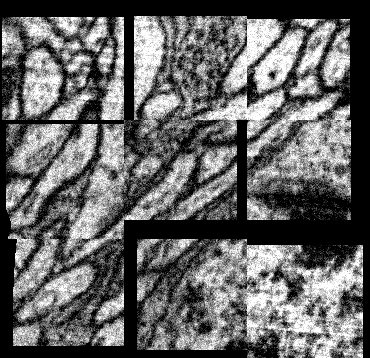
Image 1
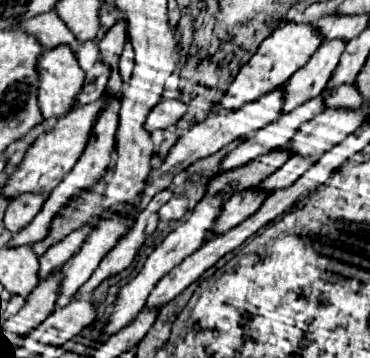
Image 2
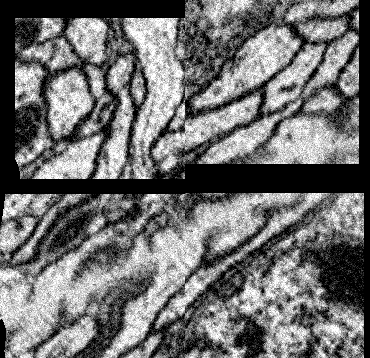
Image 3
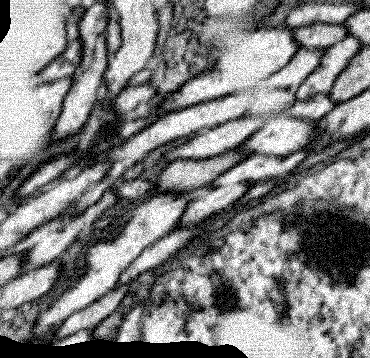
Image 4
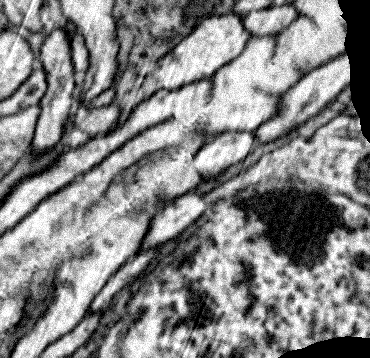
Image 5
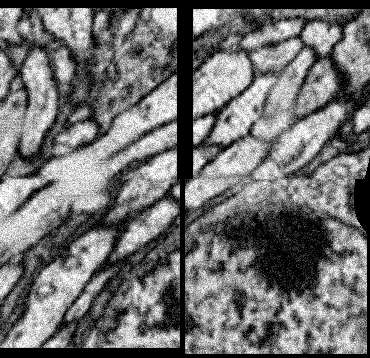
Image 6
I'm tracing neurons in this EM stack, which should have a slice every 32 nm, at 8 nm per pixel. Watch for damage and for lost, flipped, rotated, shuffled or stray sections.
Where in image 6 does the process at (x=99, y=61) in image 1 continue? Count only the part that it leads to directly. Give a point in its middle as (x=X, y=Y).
(x=64, y=64)

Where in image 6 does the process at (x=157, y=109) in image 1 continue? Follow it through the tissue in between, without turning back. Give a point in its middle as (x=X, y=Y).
(x=81, y=134)

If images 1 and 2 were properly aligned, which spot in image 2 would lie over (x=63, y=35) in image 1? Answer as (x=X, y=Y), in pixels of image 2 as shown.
(x=83, y=40)

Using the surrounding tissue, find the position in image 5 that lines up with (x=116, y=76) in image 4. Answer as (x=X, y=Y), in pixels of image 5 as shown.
(x=86, y=97)

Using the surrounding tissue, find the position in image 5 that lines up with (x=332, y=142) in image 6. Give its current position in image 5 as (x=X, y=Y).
(x=333, y=103)

